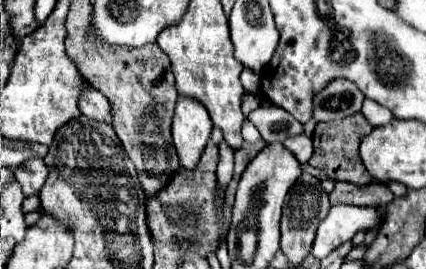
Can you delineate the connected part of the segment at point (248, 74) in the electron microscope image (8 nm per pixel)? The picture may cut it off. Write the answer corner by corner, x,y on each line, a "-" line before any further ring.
244,68
240,80
246,92
253,92
260,87
260,77
255,75
251,70

